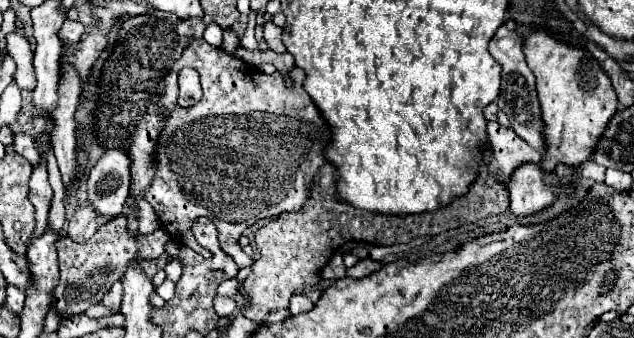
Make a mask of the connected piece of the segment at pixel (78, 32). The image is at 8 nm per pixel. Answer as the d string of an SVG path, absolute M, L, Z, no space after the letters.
M66 20L64 24L62 24L62 28L58 30L58 38L64 42L64 40L68 40L68 42L76 42L78 38L82 38L86 34L86 26L82 24L82 22L74 22L74 20Z

